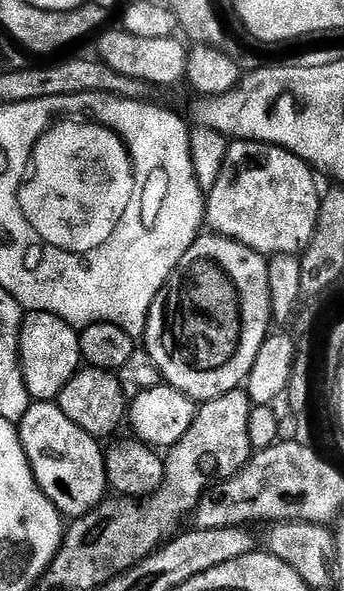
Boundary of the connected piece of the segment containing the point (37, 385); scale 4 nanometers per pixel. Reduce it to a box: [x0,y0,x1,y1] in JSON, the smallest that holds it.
[19,310,81,402]

